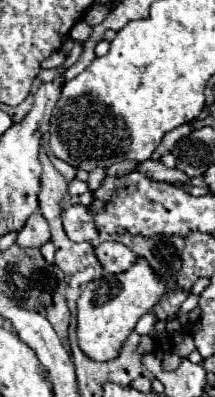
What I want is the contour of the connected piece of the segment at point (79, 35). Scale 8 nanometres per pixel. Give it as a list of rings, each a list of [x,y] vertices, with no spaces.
[[[79,21],[79,23],[71,29],[69,37],[71,37],[71,39],[75,39],[75,41],[79,41],[81,45],[85,45],[85,43],[87,43],[87,39],[91,37],[91,33],[93,33],[93,27],[91,27],[87,21]]]

